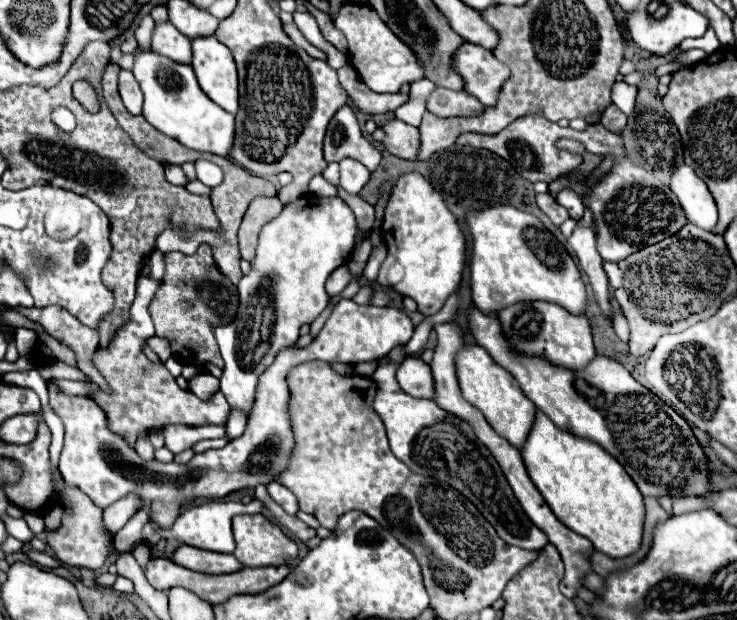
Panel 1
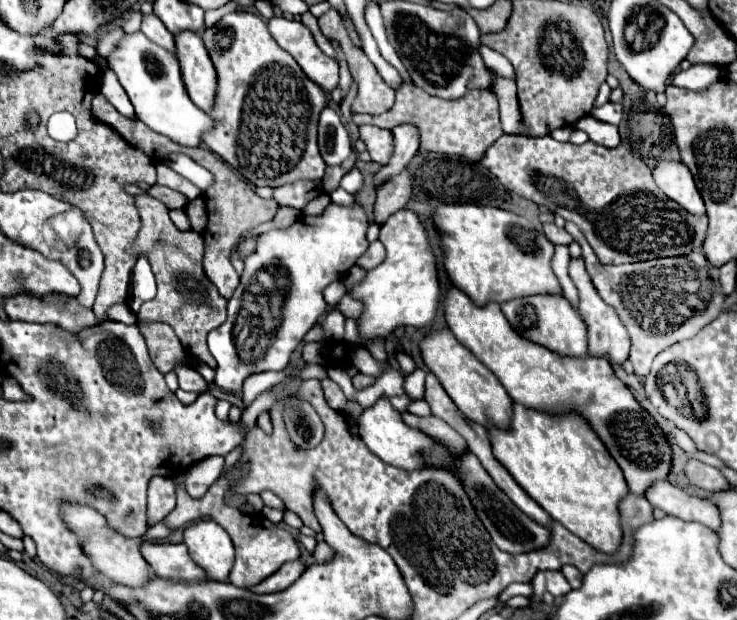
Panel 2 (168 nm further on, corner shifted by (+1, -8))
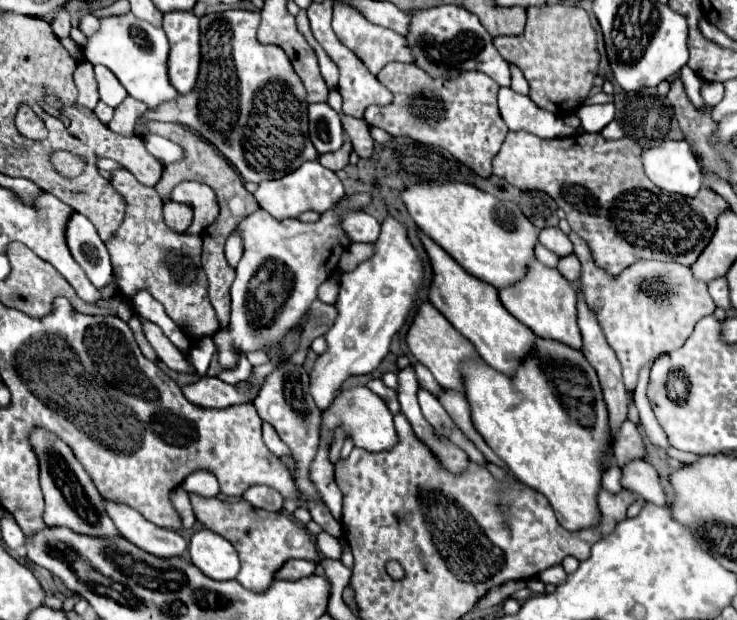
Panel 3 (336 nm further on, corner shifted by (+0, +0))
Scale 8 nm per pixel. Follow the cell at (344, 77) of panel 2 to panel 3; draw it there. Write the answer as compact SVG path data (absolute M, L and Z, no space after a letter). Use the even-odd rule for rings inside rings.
M346 140L346 142L344 142L344 146L342 146L338 152L334 152L334 154L322 154L318 162L320 162L324 168L328 168L328 170L338 172L338 170L346 168L350 152L352 152L352 146L350 146L350 142Z

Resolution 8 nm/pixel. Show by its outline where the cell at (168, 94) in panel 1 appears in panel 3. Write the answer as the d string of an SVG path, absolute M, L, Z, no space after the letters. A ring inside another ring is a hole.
M132 12L100 18L98 32L92 34L82 48L84 48L86 62L102 64L110 68L114 76L120 80L120 84L126 88L126 92L132 98L148 104L150 110L178 96L166 72L166 58L168 58L170 44L164 30L152 26L150 22L138 20Z

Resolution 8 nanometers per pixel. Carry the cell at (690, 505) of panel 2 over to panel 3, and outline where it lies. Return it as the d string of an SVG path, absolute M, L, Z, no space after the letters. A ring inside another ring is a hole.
M630 460L630 464L622 468L622 488L638 494L646 502L666 506L666 496L660 488L660 478L654 466L644 460Z

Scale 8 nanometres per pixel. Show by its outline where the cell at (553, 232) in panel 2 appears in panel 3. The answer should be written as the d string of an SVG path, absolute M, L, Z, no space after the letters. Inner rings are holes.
M544 228L538 236L540 244L546 246L550 252L554 252L558 258L564 258L572 254L572 242L560 228Z

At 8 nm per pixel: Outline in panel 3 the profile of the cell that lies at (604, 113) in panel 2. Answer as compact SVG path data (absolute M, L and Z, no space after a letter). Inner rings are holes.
M596 104L578 108L578 118L586 132L600 132L602 126L614 120L614 104Z

